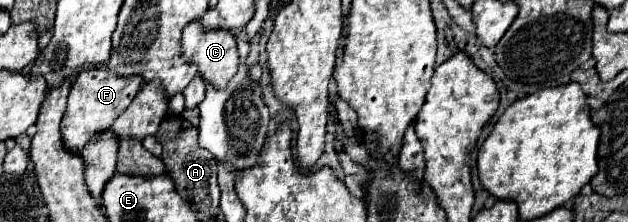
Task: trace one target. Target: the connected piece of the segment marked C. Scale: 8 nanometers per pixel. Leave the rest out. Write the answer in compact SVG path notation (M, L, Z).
M202 21L188 23L182 33L184 57L198 65L206 83L222 89L238 71L236 37L228 31L202 31Z

